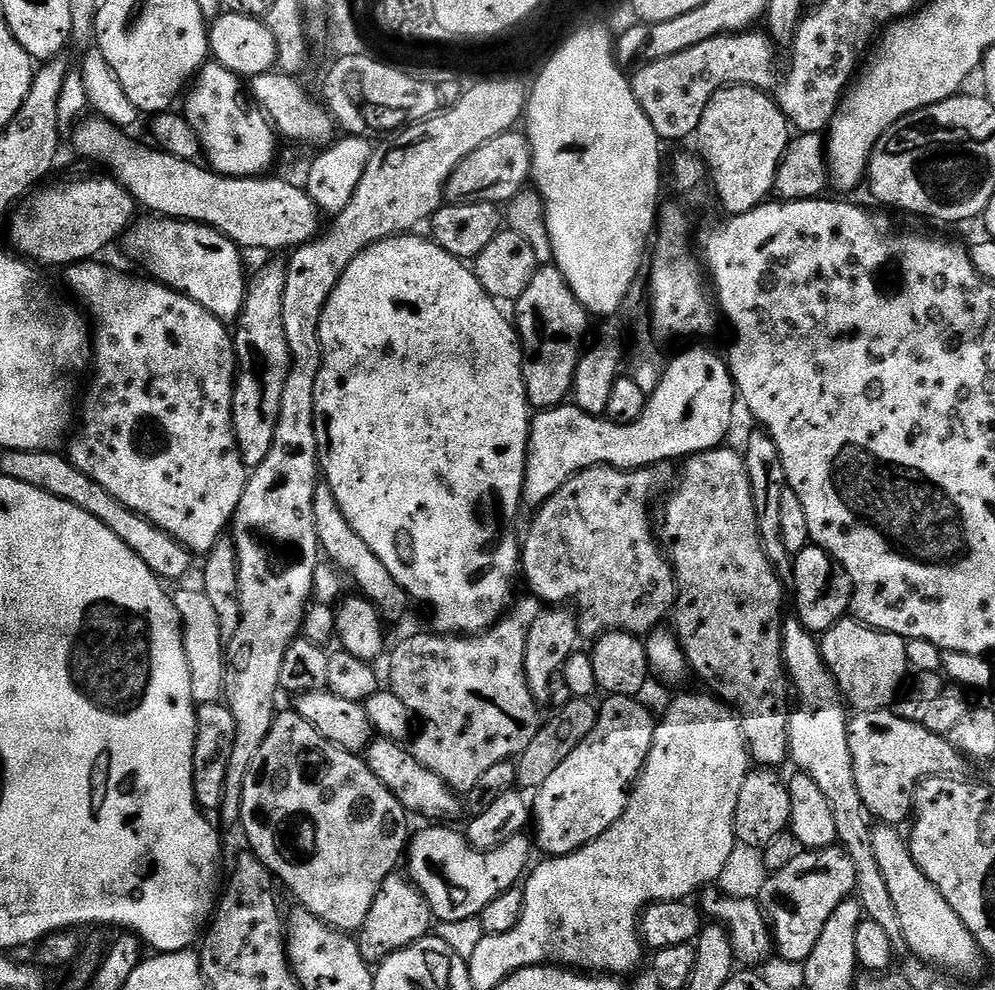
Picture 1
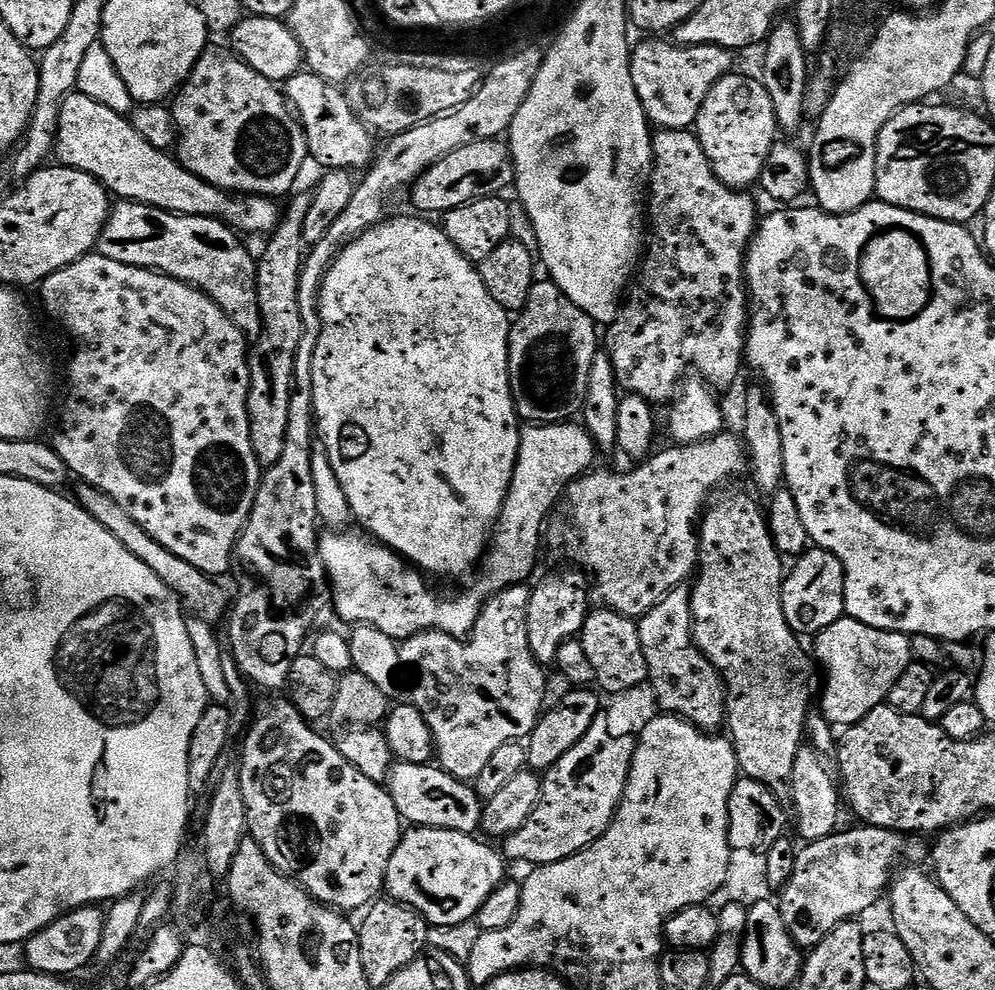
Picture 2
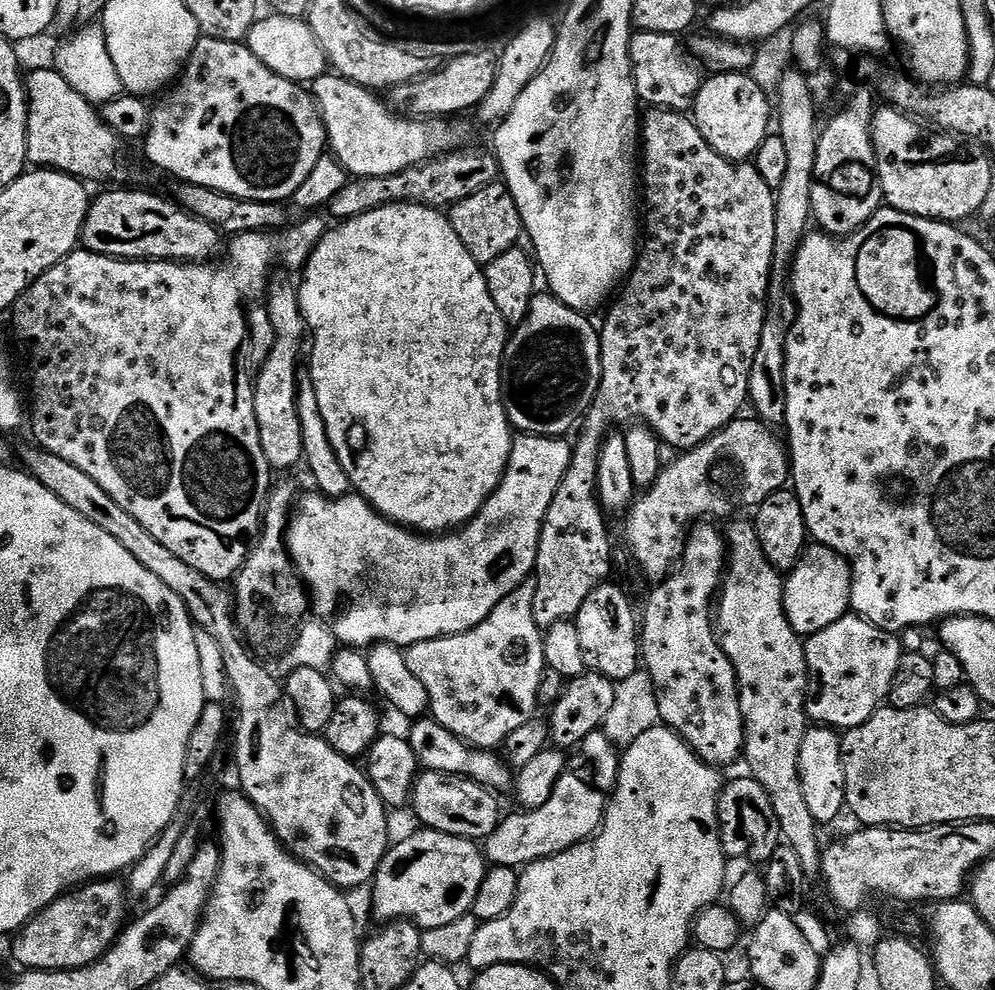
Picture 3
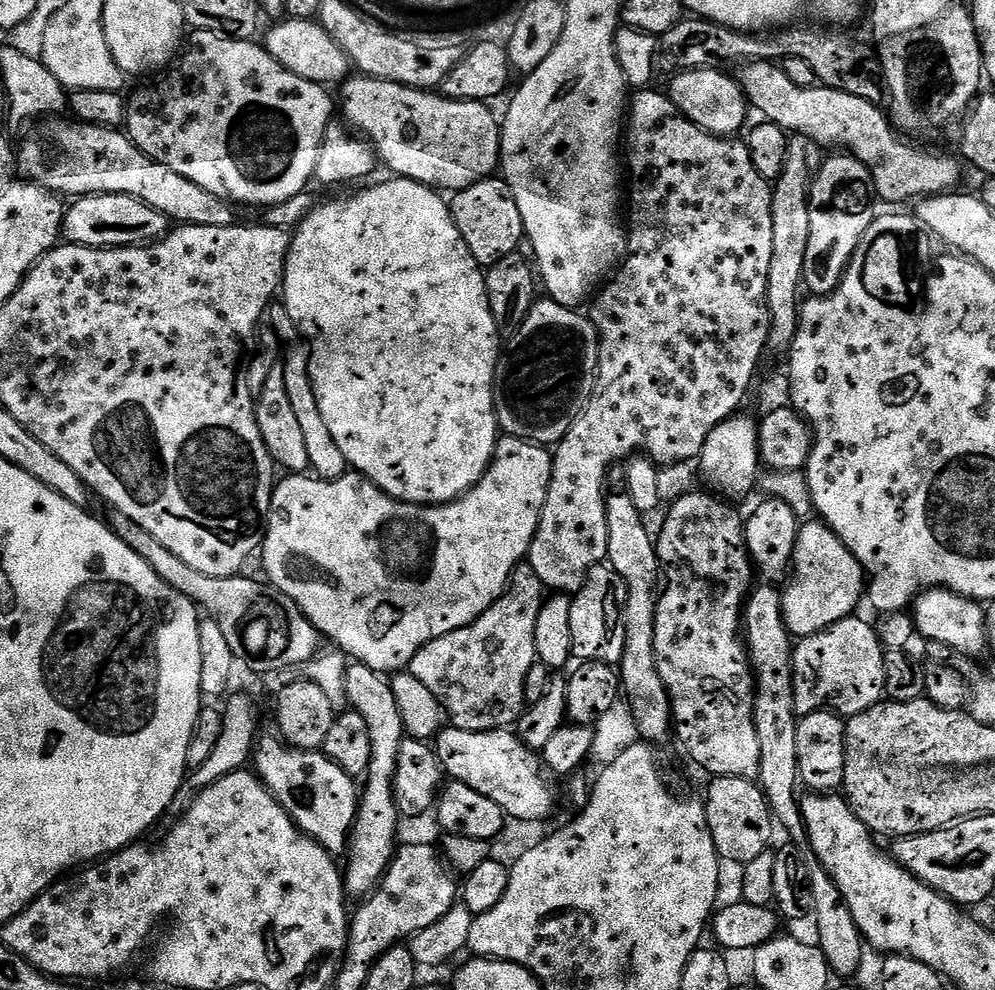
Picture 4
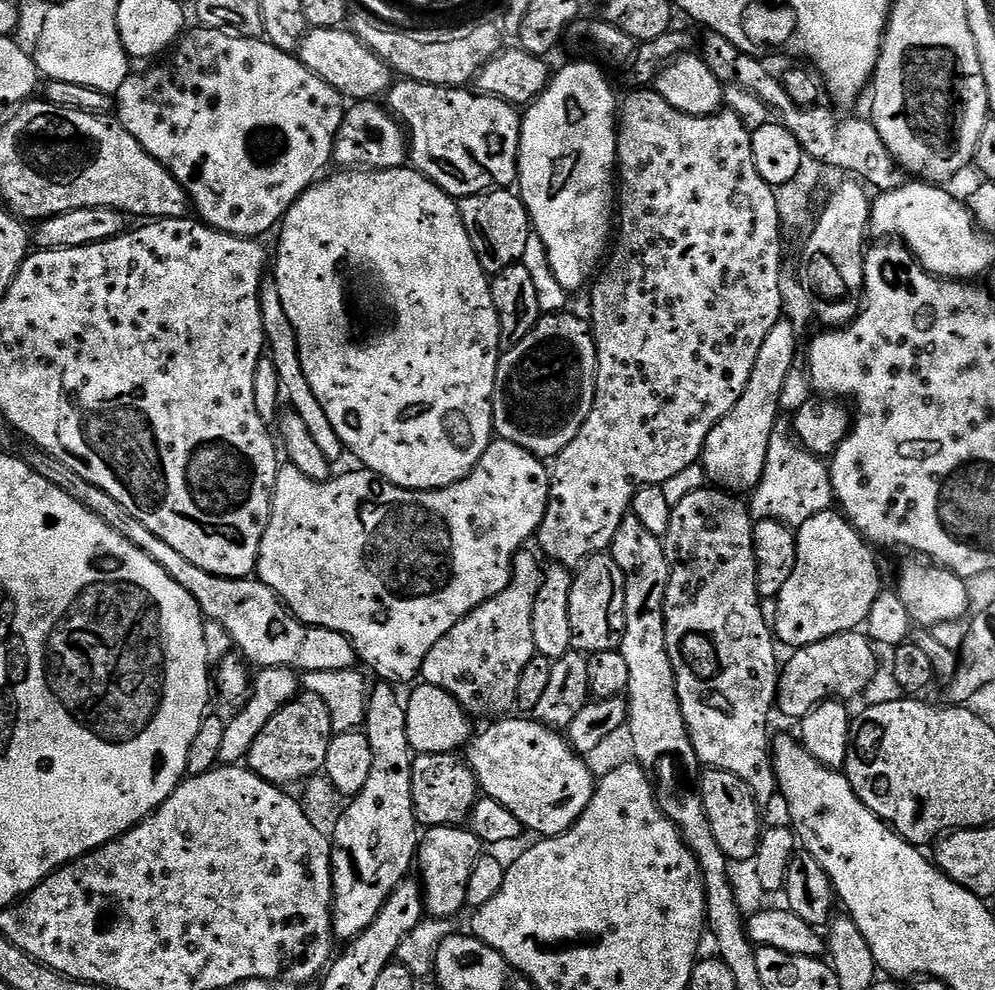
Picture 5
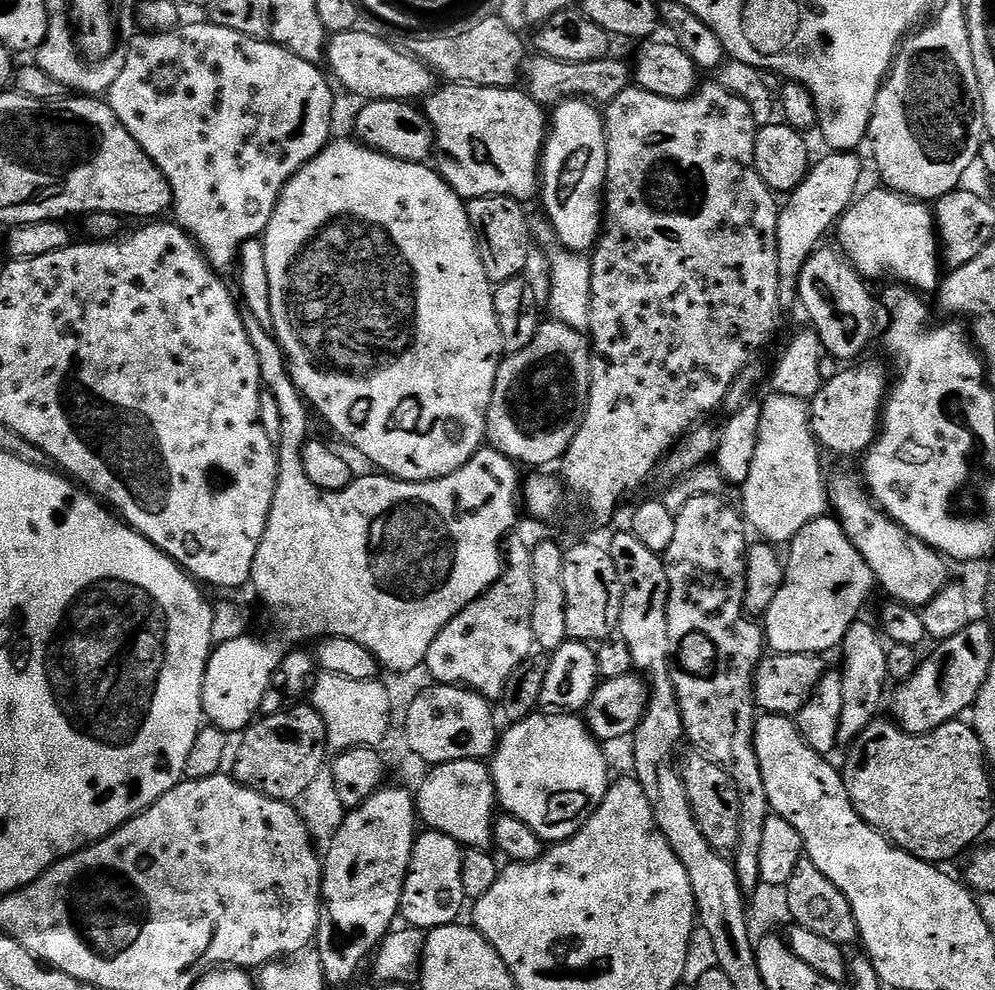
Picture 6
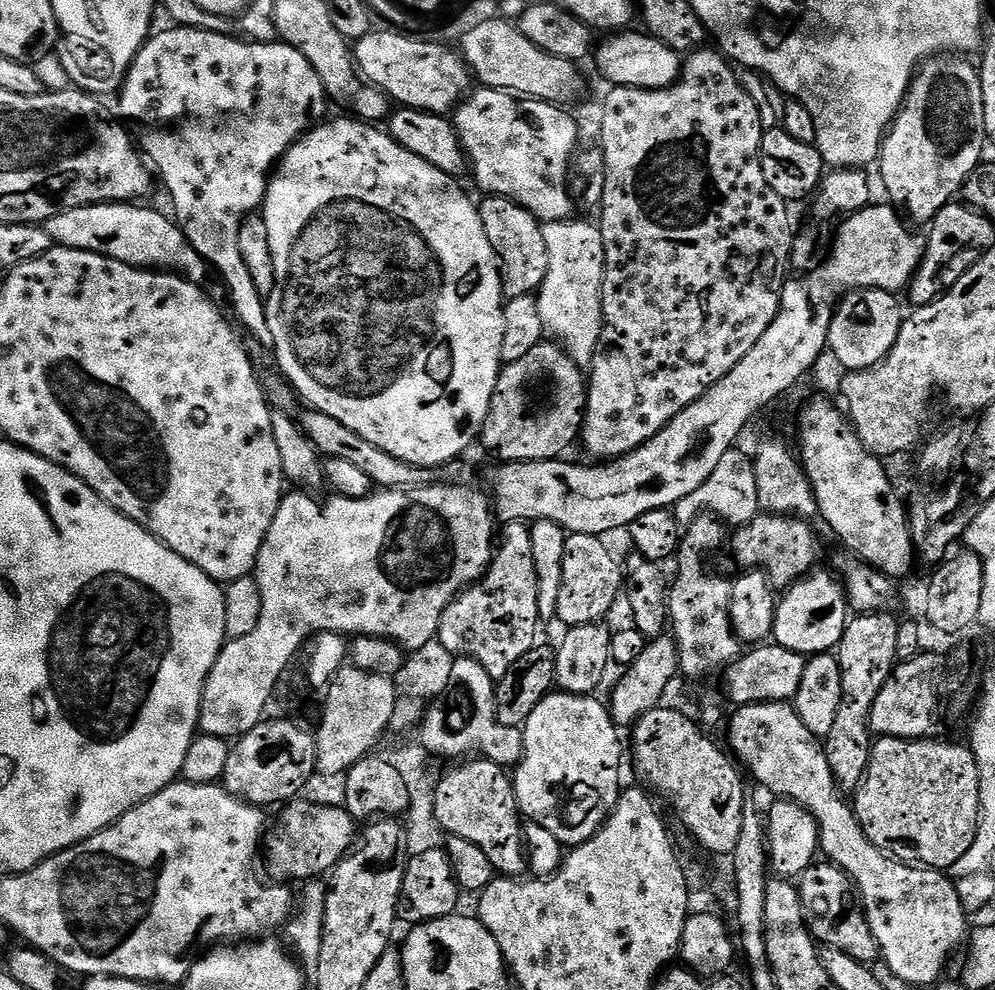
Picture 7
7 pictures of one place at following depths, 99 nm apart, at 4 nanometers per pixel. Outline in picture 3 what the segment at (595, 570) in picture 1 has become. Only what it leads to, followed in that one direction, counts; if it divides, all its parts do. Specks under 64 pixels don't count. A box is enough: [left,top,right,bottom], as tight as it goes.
[624,418,790,582]

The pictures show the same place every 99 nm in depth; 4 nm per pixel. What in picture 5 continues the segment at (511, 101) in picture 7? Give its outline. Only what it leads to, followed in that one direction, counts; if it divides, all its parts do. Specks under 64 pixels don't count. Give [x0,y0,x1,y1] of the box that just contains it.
[386,78,522,198]

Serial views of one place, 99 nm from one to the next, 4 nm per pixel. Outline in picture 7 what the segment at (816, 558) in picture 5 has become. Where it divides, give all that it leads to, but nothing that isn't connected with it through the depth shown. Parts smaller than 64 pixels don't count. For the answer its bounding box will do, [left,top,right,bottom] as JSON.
[771,571,850,658]

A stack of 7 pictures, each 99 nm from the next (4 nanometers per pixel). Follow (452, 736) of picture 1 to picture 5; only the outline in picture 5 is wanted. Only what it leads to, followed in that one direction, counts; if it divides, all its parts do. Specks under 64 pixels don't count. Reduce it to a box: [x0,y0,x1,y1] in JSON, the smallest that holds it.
[423,550,545,717]

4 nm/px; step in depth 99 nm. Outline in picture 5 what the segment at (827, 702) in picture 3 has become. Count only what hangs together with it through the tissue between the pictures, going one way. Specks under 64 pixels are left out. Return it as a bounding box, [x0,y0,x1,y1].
[774,631,876,722]

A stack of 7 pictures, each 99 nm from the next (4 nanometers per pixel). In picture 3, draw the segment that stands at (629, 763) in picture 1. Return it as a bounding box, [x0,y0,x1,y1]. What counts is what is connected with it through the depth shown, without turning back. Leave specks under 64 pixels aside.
[483,730,620,870]

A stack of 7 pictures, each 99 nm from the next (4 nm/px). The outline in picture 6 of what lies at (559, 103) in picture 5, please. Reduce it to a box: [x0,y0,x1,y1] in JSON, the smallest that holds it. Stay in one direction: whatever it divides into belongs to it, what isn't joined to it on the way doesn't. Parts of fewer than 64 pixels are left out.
[539,100,608,253]

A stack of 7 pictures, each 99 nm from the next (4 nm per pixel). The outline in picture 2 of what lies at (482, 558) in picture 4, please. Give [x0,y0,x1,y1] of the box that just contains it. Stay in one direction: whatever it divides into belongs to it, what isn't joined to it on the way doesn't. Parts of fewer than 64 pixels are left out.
[318,423,598,642]

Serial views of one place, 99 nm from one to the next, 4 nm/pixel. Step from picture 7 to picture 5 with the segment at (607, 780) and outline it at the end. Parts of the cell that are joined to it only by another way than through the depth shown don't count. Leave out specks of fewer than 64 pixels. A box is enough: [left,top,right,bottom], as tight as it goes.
[466,718,594,838]

